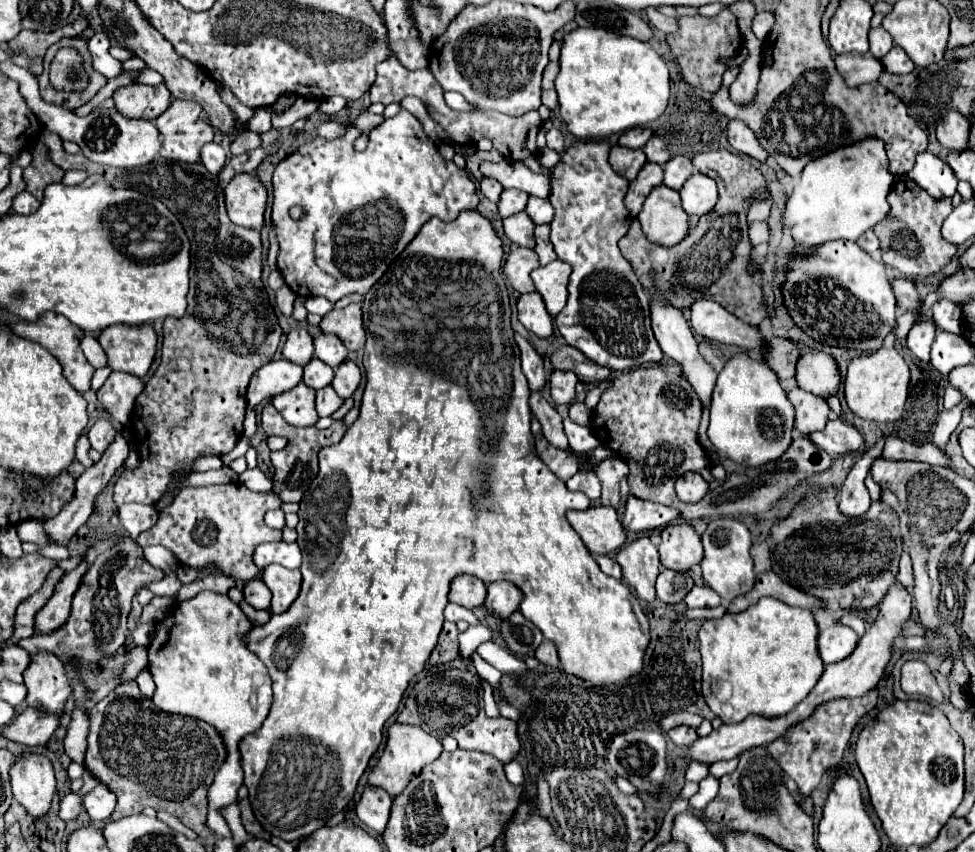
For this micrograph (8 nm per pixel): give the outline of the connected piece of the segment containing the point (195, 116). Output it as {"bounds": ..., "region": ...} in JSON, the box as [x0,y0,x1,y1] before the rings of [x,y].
{"bounds":[156,100,214,162],"region":[[[174,100],[170,108],[158,116],[156,128],[162,134],[160,156],[176,162],[198,162],[200,148],[214,138],[202,108],[190,100]]]}

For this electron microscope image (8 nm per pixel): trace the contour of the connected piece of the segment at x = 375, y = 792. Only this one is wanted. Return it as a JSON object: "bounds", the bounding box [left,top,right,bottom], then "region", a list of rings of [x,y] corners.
{"bounds":[356,786,392,834],"region":[[[368,786],[360,802],[356,804],[356,814],[370,830],[374,830],[376,834],[382,834],[390,818],[390,806],[392,806],[392,798],[386,790]]]}

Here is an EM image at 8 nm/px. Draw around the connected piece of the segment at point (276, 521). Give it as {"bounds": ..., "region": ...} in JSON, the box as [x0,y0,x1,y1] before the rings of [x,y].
{"bounds":[264,508,286,530],"region":[[[278,508],[278,510],[270,510],[264,518],[264,522],[270,526],[270,528],[278,528],[282,530],[286,526],[286,520],[284,520],[284,512]]]}

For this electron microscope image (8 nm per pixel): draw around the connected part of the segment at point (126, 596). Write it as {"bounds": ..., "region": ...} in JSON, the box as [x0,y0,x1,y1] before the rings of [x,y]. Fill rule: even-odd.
{"bounds":[22,538,164,674],"region":[[[122,538],[112,546],[112,550],[102,552],[88,572],[82,576],[80,588],[72,600],[70,618],[58,632],[50,632],[46,636],[30,636],[30,640],[22,640],[22,646],[30,654],[50,652],[58,656],[64,664],[72,664],[78,672],[96,672],[100,674],[100,660],[114,656],[126,640],[126,618],[130,614],[132,596],[150,582],[162,580],[164,572],[148,564],[142,554],[142,548],[132,538]]]}

